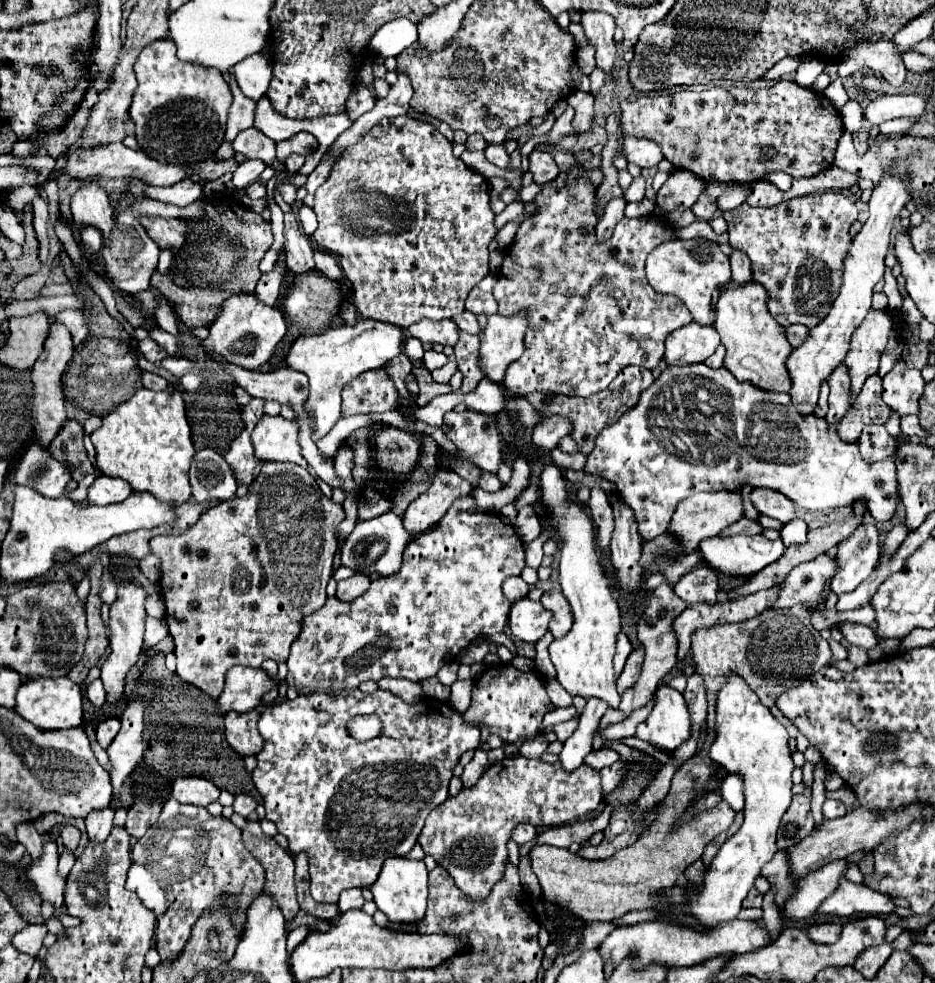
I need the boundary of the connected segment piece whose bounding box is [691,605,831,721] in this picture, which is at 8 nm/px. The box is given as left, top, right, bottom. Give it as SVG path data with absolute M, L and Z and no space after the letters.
M797 605L791 609L763 611L755 619L747 619L743 623L697 629L693 633L691 649L695 671L705 679L707 685L707 715L711 715L711 721L715 721L715 695L719 693L719 687L725 683L729 673L739 673L739 677L743 677L747 685L757 693L759 701L763 701L765 707L773 707L783 691L797 687L803 679L809 679L815 671L831 663L829 643L813 631L809 617L811 613Z

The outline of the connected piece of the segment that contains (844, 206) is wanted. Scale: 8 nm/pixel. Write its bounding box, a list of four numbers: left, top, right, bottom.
[723,193,857,327]

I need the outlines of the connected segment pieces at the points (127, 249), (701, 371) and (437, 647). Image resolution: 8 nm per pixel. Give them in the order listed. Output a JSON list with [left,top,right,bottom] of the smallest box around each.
[[71,183,205,295],[583,363,899,541],[287,495,525,693]]

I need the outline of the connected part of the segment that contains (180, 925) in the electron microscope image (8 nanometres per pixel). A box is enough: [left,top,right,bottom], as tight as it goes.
[131,799,265,961]

